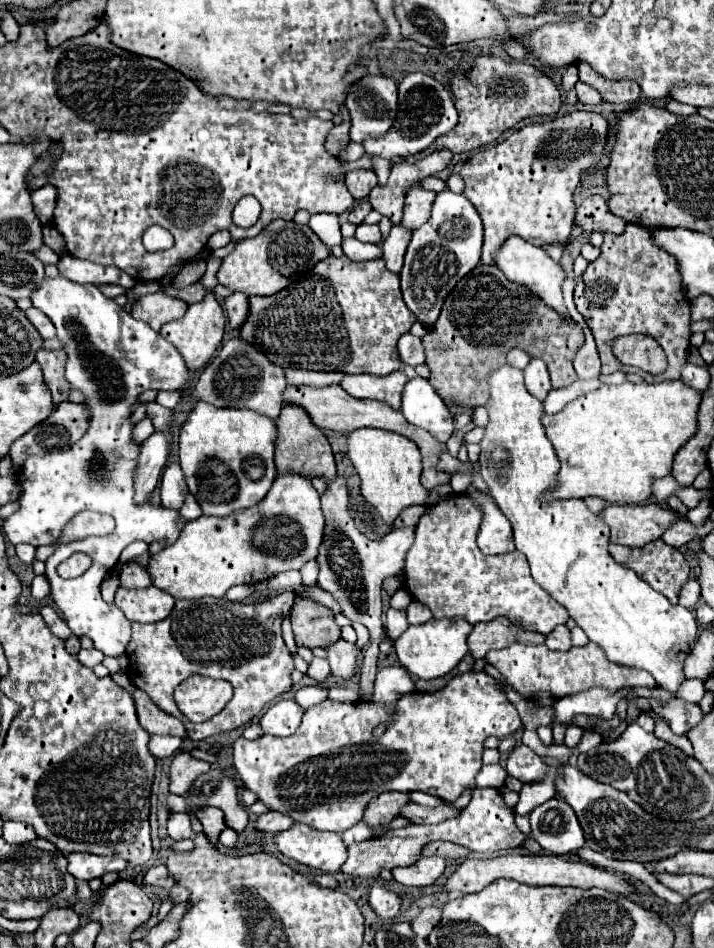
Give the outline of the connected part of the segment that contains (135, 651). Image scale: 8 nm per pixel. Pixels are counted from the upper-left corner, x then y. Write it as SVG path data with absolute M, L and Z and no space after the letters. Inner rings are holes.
M283 592L279 596L273 596L273 598L265 600L263 604L257 604L257 606L245 606L245 604L235 606L235 602L229 602L227 598L179 600L179 602L175 602L173 612L165 620L155 622L155 624L139 624L139 622L131 624L131 640L127 644L127 658L129 658L127 676L137 688L147 692L149 698L163 712L179 718L185 724L187 736L191 740L203 740L203 738L209 738L209 736L213 736L217 732L245 726L253 716L257 716L261 712L261 708L265 704L269 704L279 694L287 692L291 688L291 684L293 684L291 678L289 678L289 674L293 670L293 658L291 658L291 652L287 650L283 638L281 638L281 620L283 620L285 614L289 614L293 602L295 602L295 592ZM249 656L255 656L255 668L235 668L235 666L231 666L231 662L245 660ZM193 672L203 674L203 676L223 678L223 680L231 682L231 686L235 690L235 694L229 700L227 708L221 710L211 720L201 722L201 724L191 724L189 720L185 720L185 716L179 712L179 708L177 708L177 704L173 700L175 686L181 684L181 680L191 676Z

